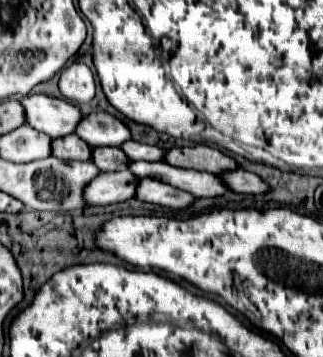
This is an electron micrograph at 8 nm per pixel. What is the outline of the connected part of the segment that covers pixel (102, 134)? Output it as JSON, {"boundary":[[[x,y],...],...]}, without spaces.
{"boundary":[[[90,113],[90,115],[84,115],[84,119],[76,125],[76,131],[74,133],[80,139],[88,141],[90,147],[120,147],[124,141],[130,139],[128,127],[120,119],[112,117],[110,113]]]}

